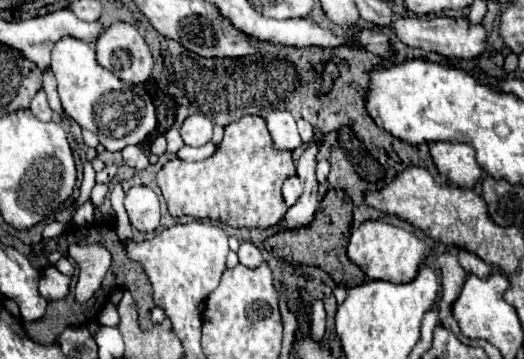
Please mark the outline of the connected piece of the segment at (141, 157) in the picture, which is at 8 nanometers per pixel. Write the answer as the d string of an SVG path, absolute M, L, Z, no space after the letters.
M129 146L129 148L123 148L121 152L123 152L125 164L129 164L131 168L143 170L143 168L149 166L149 158L147 158L147 154L139 146Z

